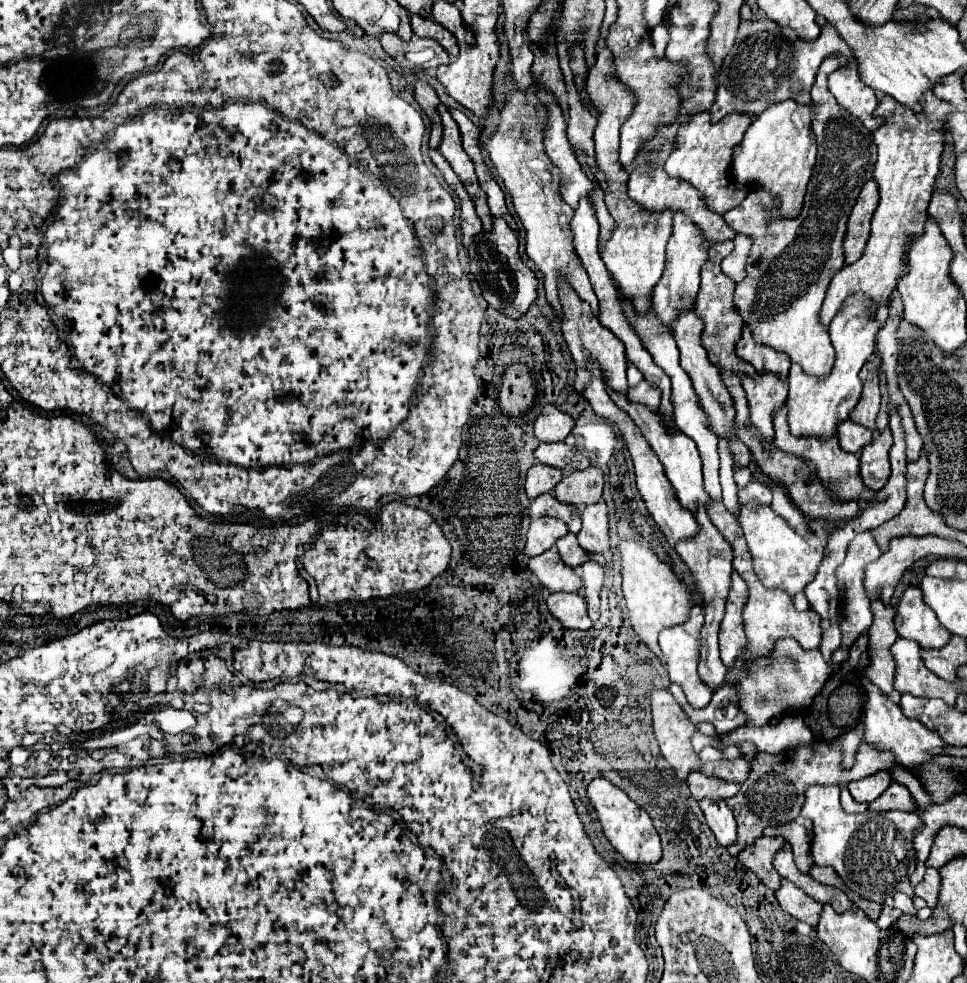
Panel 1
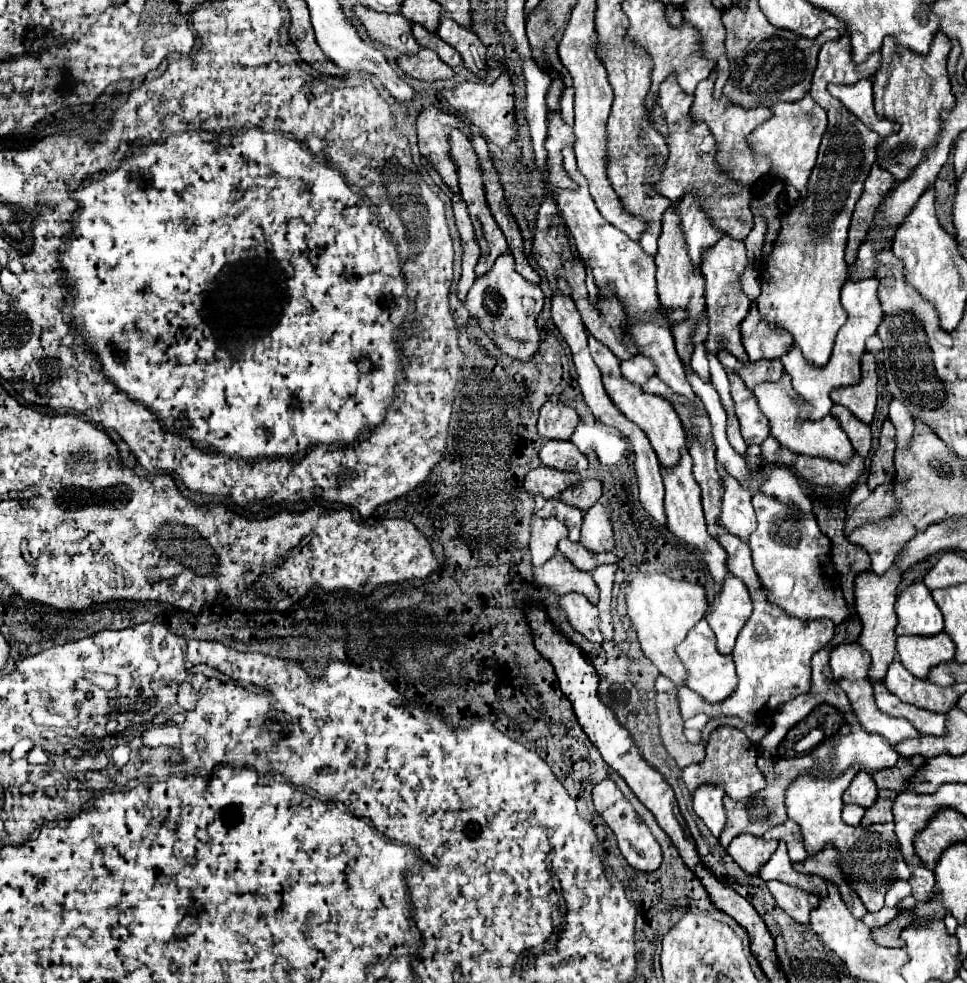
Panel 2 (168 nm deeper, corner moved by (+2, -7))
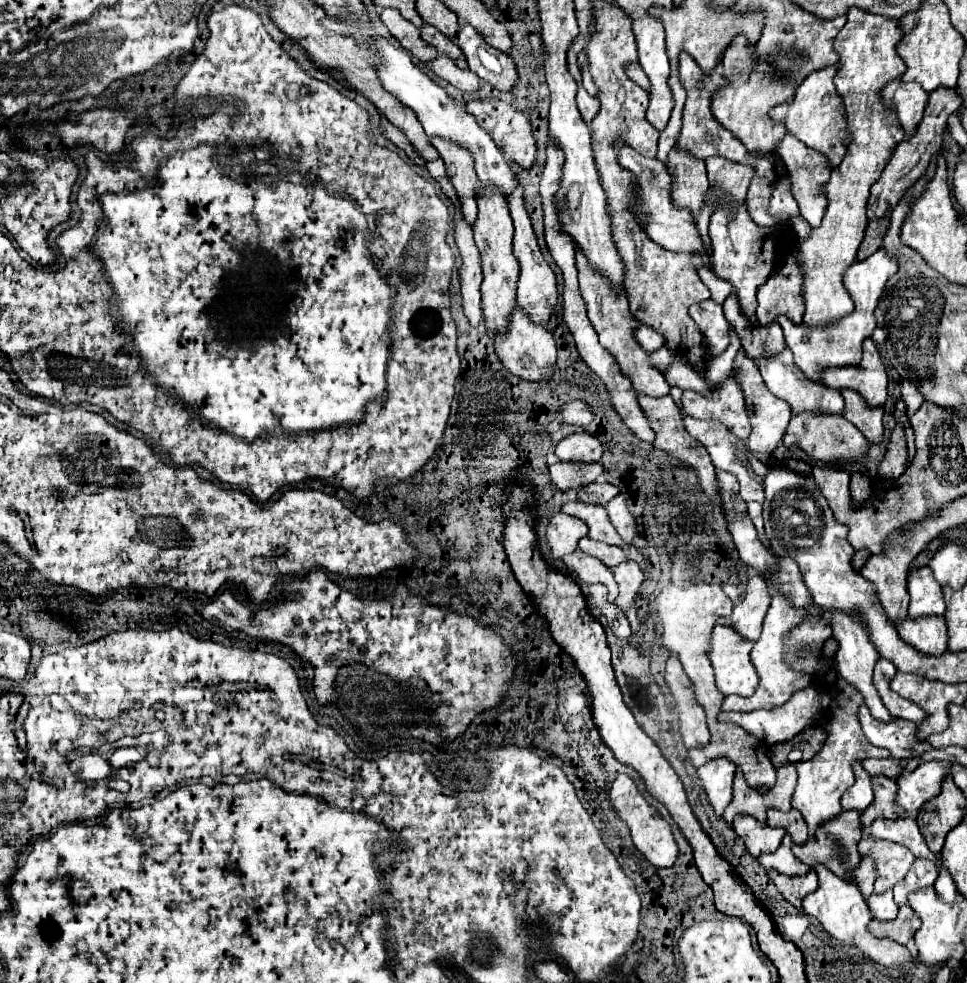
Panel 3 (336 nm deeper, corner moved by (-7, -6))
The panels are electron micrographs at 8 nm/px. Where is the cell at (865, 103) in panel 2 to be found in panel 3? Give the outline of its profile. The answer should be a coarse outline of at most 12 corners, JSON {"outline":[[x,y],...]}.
{"outline":[[890,81],[880,91],[910,137],[928,93],[918,83]]}

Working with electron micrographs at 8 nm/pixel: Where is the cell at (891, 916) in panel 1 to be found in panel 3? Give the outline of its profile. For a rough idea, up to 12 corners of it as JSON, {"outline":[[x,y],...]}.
{"outline":[[892,891],[886,895],[872,893],[868,907],[878,921],[892,921],[898,905]]}

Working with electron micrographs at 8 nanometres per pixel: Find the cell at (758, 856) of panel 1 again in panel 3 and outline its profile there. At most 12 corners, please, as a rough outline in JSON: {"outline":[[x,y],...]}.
{"outline":[[736,817],[732,827],[748,853],[758,859],[776,851],[784,829]]}

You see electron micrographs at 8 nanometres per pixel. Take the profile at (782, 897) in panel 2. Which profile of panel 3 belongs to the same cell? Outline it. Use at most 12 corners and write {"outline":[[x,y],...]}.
{"outline":[[778,871],[768,875],[796,909],[818,887],[816,871],[804,877],[786,877]]}

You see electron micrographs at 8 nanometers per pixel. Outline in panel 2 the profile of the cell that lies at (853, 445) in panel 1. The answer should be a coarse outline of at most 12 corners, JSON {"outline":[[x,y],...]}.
{"outline":[[835,404],[831,412],[841,422],[855,452],[867,456],[871,428]]}

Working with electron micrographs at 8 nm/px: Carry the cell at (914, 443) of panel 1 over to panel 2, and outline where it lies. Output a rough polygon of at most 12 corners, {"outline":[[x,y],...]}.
{"outline":[[891,400],[889,418],[897,430],[897,448],[909,444],[915,424],[911,412]]}

